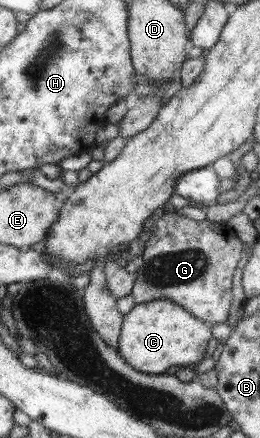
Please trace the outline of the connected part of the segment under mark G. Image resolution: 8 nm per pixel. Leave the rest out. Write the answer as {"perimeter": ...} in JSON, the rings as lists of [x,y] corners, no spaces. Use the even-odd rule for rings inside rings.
{"perimeter":[[[176,210],[166,212],[151,228],[151,237],[139,260],[132,294],[136,304],[152,300],[172,301],[196,319],[213,325],[227,321],[232,301],[232,277],[243,255],[243,244],[227,224],[193,221]]]}

